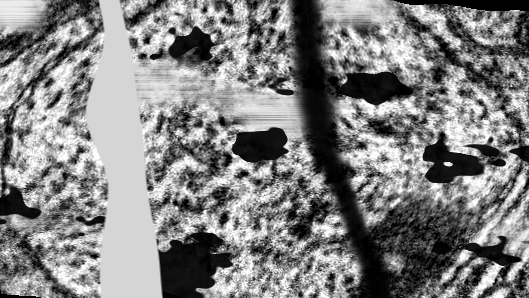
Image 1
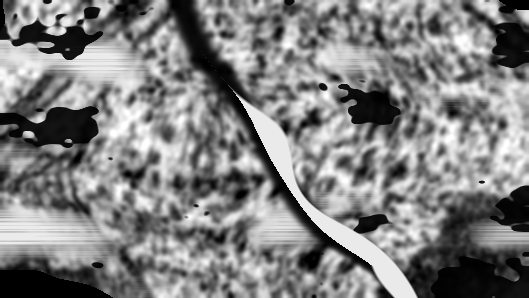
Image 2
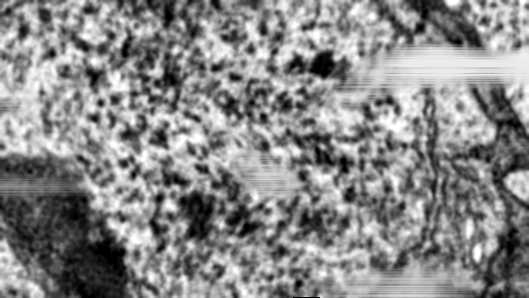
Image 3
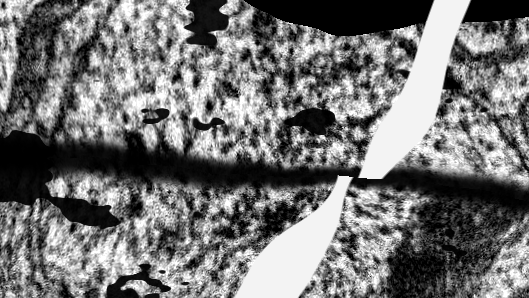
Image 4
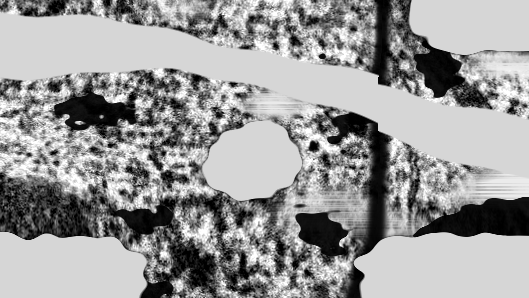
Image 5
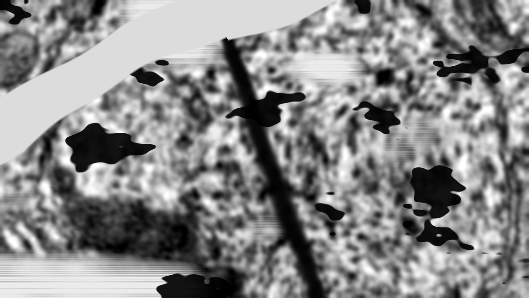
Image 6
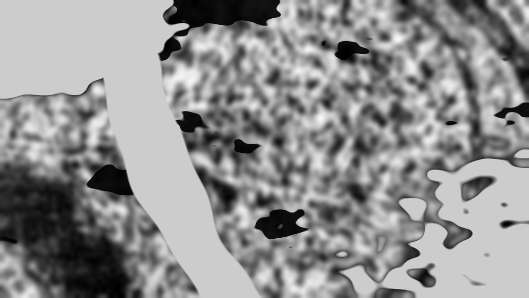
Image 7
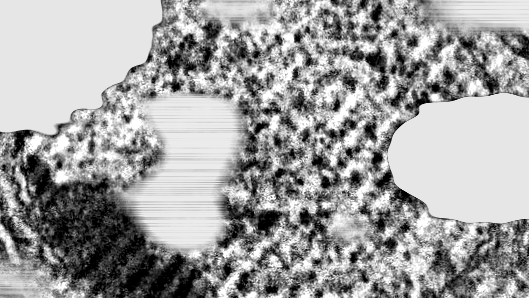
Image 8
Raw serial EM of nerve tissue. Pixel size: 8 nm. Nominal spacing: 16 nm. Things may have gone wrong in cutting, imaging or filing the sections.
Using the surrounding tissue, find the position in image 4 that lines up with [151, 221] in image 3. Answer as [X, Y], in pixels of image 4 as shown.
[355, 233]

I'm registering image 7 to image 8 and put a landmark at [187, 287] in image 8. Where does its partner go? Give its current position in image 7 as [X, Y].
[118, 269]

